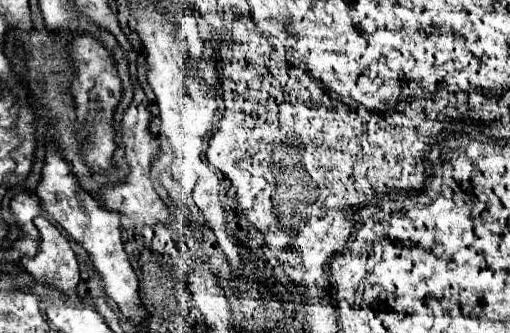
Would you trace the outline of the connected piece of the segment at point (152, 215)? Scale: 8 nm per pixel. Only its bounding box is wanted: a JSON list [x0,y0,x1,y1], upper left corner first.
[100,84,170,224]

